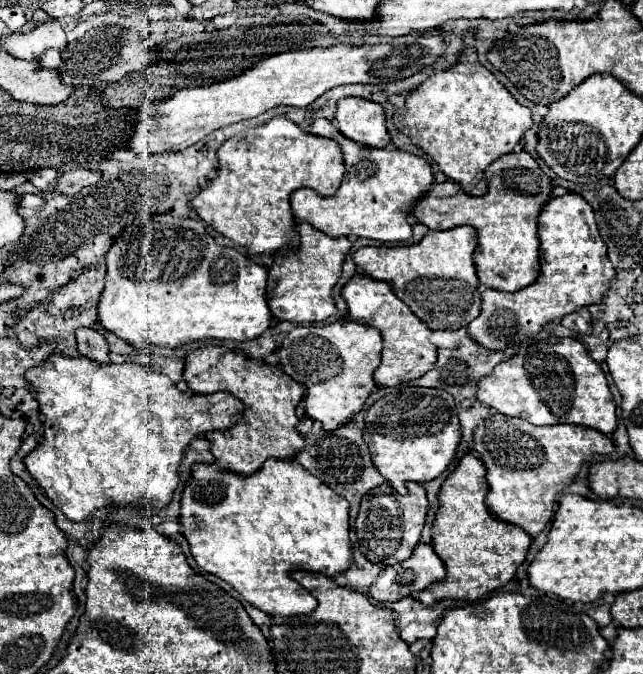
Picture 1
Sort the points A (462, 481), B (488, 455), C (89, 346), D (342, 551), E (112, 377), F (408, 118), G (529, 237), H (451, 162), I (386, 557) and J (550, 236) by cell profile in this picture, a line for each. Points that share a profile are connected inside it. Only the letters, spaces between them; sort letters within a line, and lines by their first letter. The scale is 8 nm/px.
A
B
C
D
E
F H
G
I
J

